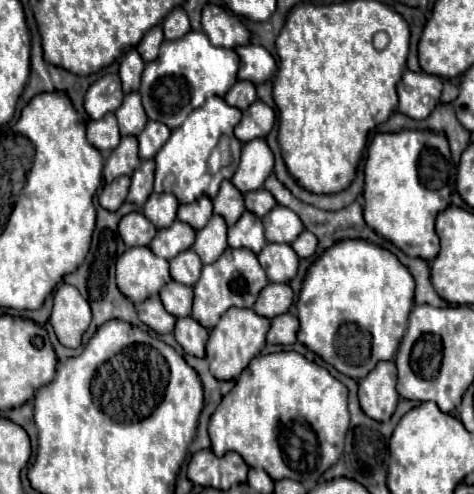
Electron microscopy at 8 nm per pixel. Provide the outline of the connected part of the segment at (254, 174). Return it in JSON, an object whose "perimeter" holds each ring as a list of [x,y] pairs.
{"perimeter":[[[251,140],[251,144],[243,144],[241,162],[231,182],[241,194],[247,194],[259,190],[271,172],[273,172],[273,154],[267,142]]]}

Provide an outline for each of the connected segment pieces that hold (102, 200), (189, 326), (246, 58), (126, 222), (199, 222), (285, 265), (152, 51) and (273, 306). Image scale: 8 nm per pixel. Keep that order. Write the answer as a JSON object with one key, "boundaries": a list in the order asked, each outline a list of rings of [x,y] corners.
{"boundaries":[[[[119,176],[119,180],[113,180],[111,184],[107,184],[103,188],[103,192],[99,194],[99,204],[109,210],[109,212],[115,212],[127,198],[127,192],[129,192],[129,176]]],[[[193,318],[177,320],[173,334],[175,334],[175,340],[181,344],[181,348],[187,354],[197,356],[197,358],[205,356],[205,344],[209,340],[209,332],[197,320]]],[[[245,44],[235,48],[241,64],[239,64],[239,80],[249,80],[253,84],[261,84],[267,82],[275,76],[277,72],[277,64],[273,60],[273,56],[257,44]]],[[[137,212],[123,216],[119,222],[119,234],[127,248],[149,246],[155,232],[157,232],[157,228],[143,214],[137,214]]],[[[199,198],[193,204],[181,204],[177,220],[189,224],[193,230],[201,230],[213,216],[213,204],[209,198]]],[[[267,244],[257,258],[267,272],[269,282],[291,282],[297,274],[299,256],[295,256],[289,244]]],[[[161,26],[151,28],[151,32],[147,32],[147,36],[143,36],[143,40],[137,44],[137,52],[143,56],[143,62],[155,60],[155,56],[159,54],[161,42],[163,42],[163,30],[161,30]]],[[[267,284],[263,292],[259,294],[259,300],[255,302],[255,312],[263,318],[275,318],[279,314],[285,314],[293,302],[293,290],[289,284]]]]}

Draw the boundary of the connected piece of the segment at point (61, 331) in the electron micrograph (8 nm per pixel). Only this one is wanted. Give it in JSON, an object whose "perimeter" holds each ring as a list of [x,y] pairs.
{"perimeter":[[[61,284],[55,292],[51,326],[57,340],[67,348],[77,348],[91,322],[91,308],[79,290],[71,284]]]}

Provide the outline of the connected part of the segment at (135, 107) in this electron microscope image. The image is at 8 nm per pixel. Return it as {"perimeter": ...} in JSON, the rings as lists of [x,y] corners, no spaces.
{"perimeter":[[[131,92],[131,96],[125,96],[123,104],[115,112],[115,118],[119,122],[121,136],[137,136],[145,128],[147,114],[143,112],[137,92]]]}

